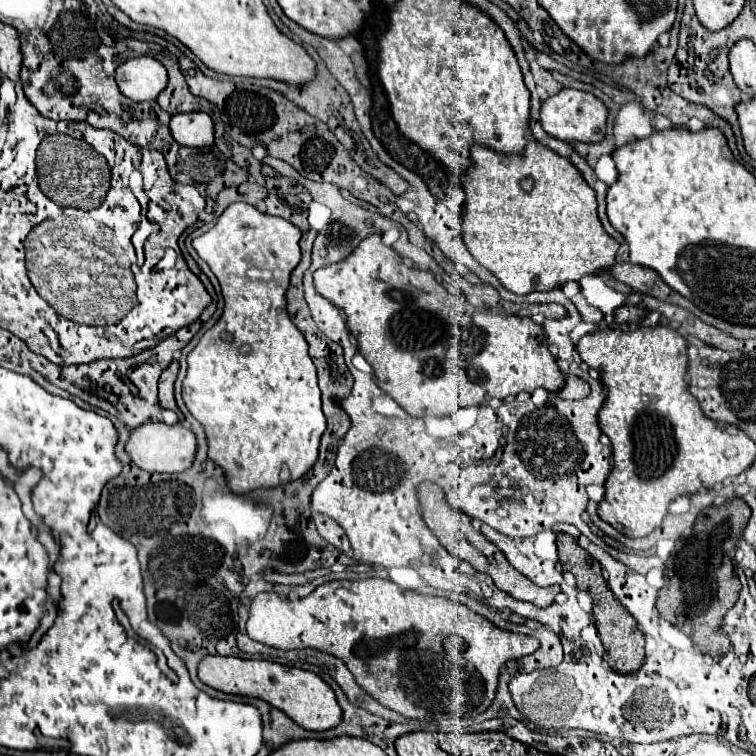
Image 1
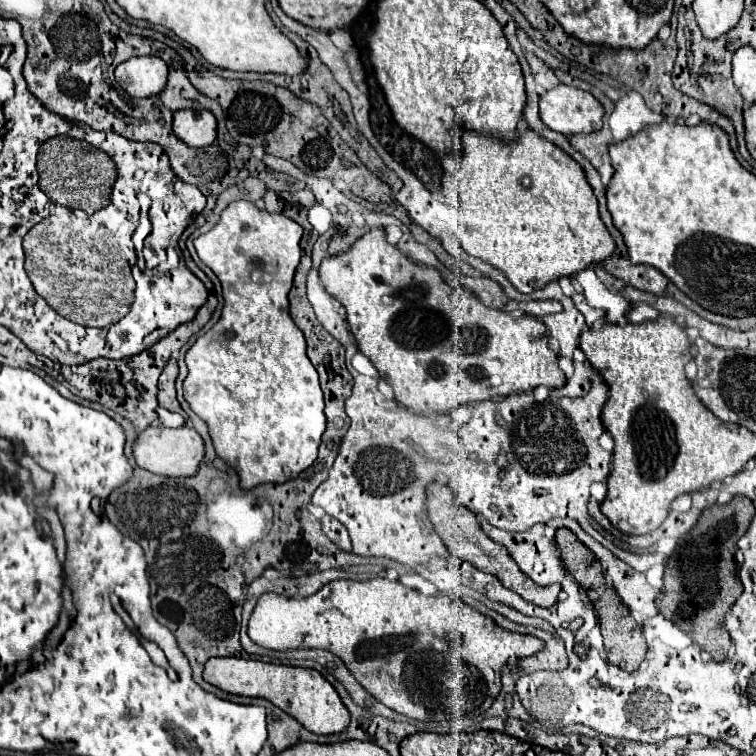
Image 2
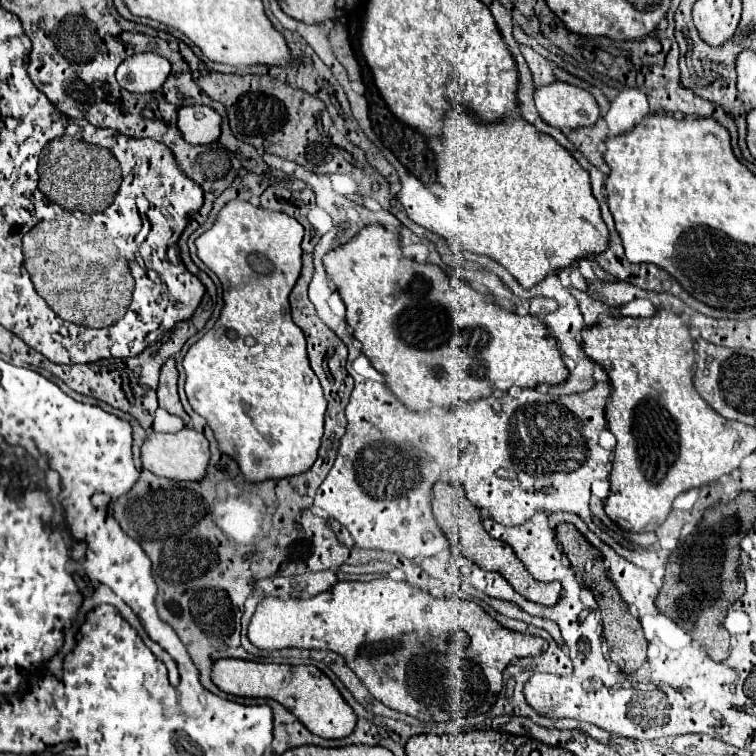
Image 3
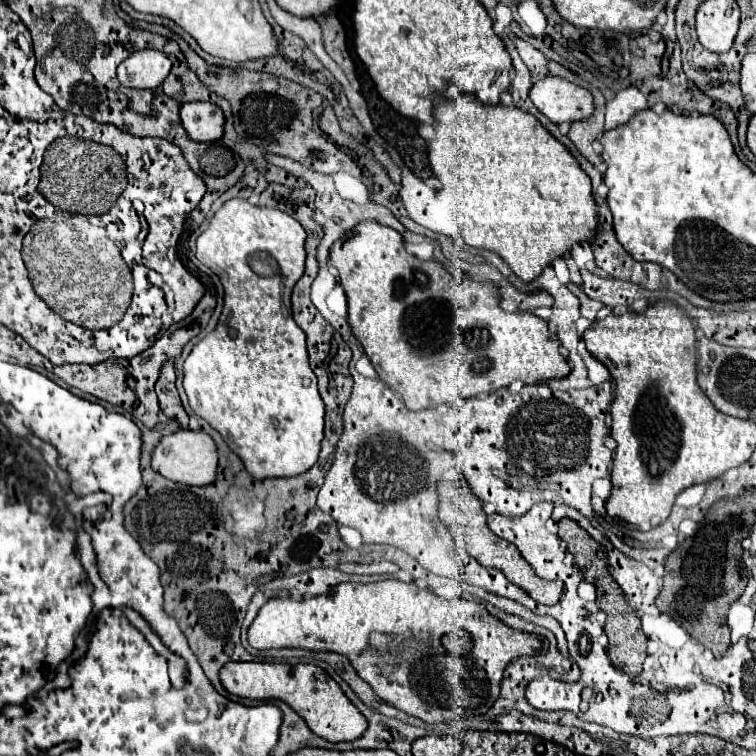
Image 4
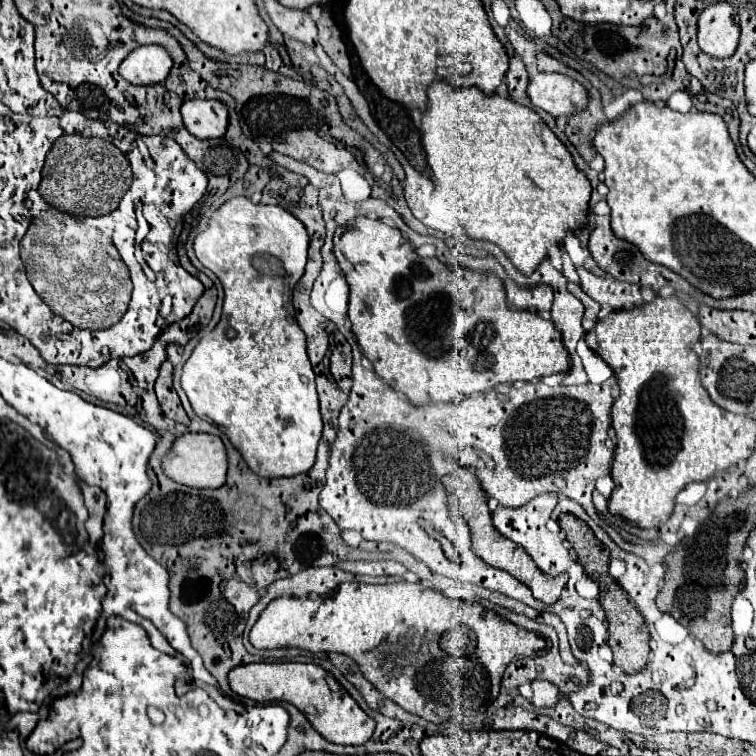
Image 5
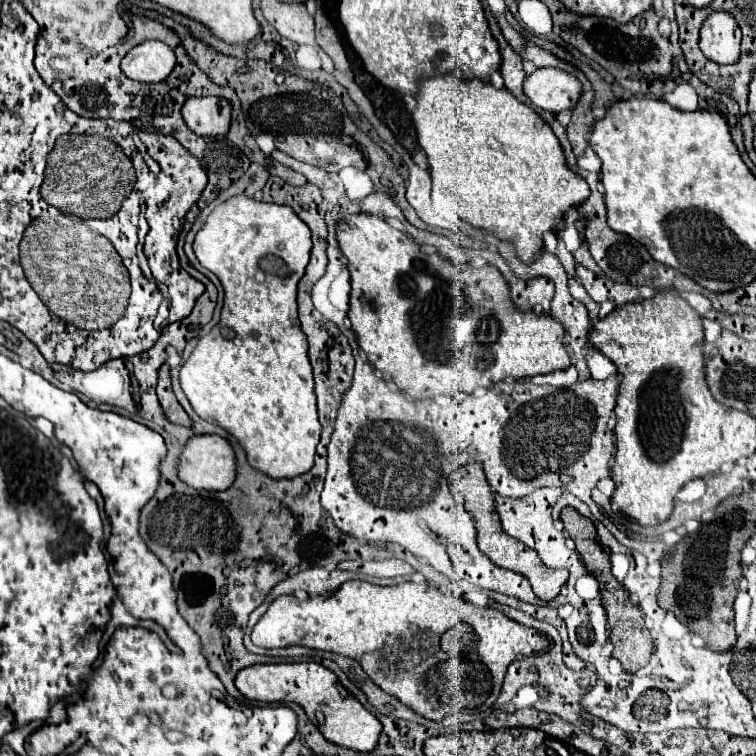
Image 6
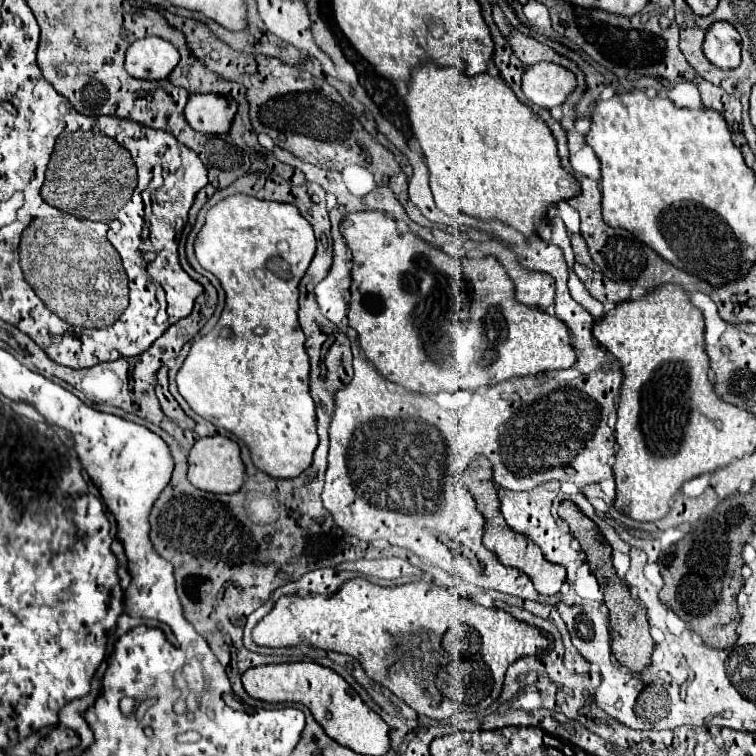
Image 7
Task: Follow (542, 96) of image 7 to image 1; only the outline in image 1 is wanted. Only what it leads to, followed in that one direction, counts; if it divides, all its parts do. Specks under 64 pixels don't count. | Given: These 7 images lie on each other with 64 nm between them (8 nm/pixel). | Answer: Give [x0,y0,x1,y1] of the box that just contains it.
[540,88,608,142]

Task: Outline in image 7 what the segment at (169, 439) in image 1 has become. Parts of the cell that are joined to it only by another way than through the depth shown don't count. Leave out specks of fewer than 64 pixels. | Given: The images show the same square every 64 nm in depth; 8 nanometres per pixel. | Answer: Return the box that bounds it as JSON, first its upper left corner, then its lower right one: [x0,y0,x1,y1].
[188,436,244,494]

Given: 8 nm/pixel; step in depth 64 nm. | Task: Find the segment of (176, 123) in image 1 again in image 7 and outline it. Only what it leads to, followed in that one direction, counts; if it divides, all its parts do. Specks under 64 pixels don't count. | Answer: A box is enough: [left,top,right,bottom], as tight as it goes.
[184,94,238,134]

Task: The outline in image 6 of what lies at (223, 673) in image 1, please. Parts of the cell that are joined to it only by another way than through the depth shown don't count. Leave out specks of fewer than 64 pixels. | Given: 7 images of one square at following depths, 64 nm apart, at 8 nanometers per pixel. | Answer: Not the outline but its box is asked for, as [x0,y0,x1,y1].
[236,662,382,752]

